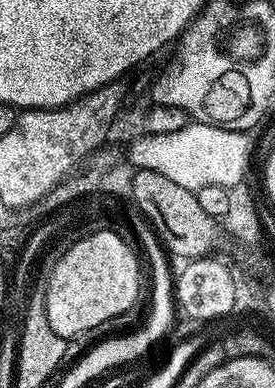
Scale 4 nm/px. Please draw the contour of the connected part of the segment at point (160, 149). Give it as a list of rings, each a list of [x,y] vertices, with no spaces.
[[[190,121],[177,132],[162,135],[142,133],[127,146],[127,158],[137,170],[159,172],[174,184],[191,191],[207,188],[207,184],[231,187],[246,181],[245,173],[251,163],[251,138],[248,133],[212,126],[206,122]]]

